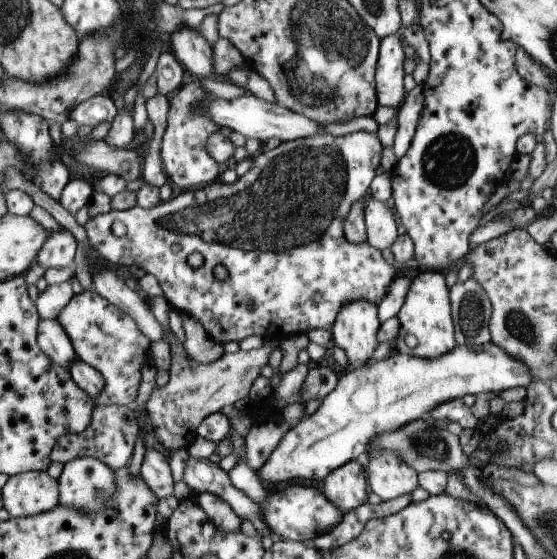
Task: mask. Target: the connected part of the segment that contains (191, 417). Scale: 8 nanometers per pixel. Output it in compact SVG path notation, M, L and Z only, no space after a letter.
M161 295L157 298L150 297L149 307L151 314L155 320L162 326L164 338L170 346L170 366L168 369L168 381L164 386L156 387L149 393L145 403L146 416L151 423L152 433L161 445L162 450L167 454L167 459L171 452L179 450L180 448L187 448L191 441L196 437L196 428L203 418L209 416L211 413L219 412L225 408L233 406L237 401L248 398L248 390L255 377L259 376L259 368L267 364L268 354L279 345L275 342L263 342L263 345L258 349L250 349L248 351L238 350L234 353L223 352L217 360L209 364L202 365L192 361L184 351L182 344L177 341L177 337L171 333L169 325L167 325L167 314L171 311L166 298Z

